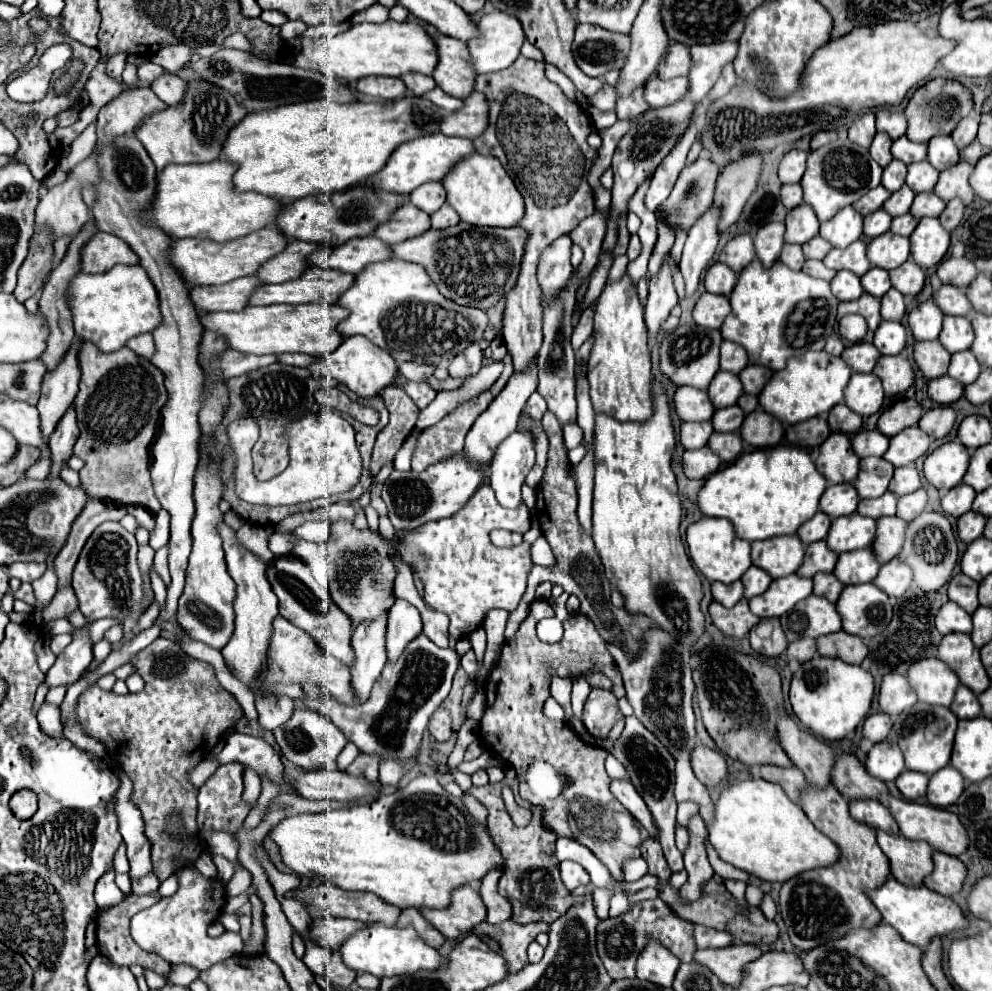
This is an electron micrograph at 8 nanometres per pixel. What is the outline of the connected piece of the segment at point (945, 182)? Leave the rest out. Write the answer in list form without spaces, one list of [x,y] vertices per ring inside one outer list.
[[[958,162],[956,166],[940,172],[938,184],[934,186],[934,194],[946,202],[952,198],[962,198],[964,204],[970,204],[974,200],[974,190],[968,184],[968,178],[972,172],[974,172],[974,166],[968,162]]]

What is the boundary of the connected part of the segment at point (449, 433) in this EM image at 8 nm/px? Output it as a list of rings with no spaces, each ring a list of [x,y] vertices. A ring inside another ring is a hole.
[[[504,358],[502,362],[504,362],[504,372],[502,372],[502,376],[492,384],[490,390],[478,394],[476,398],[470,398],[470,400],[458,404],[458,406],[456,406],[448,416],[444,416],[438,424],[434,424],[434,426],[430,426],[430,428],[426,428],[426,430],[420,432],[418,442],[416,442],[416,448],[414,448],[414,454],[412,454],[412,468],[414,468],[414,470],[428,468],[430,464],[436,464],[438,460],[450,458],[450,456],[454,456],[454,452],[460,452],[460,450],[464,448],[464,438],[466,438],[468,430],[472,428],[474,420],[476,420],[476,418],[488,408],[488,404],[498,396],[498,392],[506,386],[508,378],[510,378],[512,372],[514,372],[514,368],[512,368],[512,360],[510,360],[510,358]]]

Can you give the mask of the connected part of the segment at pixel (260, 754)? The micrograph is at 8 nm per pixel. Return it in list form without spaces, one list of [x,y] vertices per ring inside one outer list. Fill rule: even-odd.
[[[232,732],[232,734],[228,734],[224,748],[216,758],[220,760],[220,764],[228,764],[228,762],[246,764],[246,766],[254,768],[258,772],[258,776],[266,774],[270,780],[278,782],[282,792],[286,792],[286,784],[282,784],[280,756],[272,750],[272,746],[268,746],[260,738]]]

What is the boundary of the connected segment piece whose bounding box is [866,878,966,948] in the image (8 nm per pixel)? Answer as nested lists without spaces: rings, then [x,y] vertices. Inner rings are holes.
[[[888,878],[882,886],[874,890],[866,890],[866,896],[880,910],[882,920],[890,924],[906,942],[924,948],[934,936],[944,936],[952,930],[966,928],[966,918],[958,904],[952,898],[946,898],[938,892],[932,892],[926,886],[906,886],[894,878]]]

